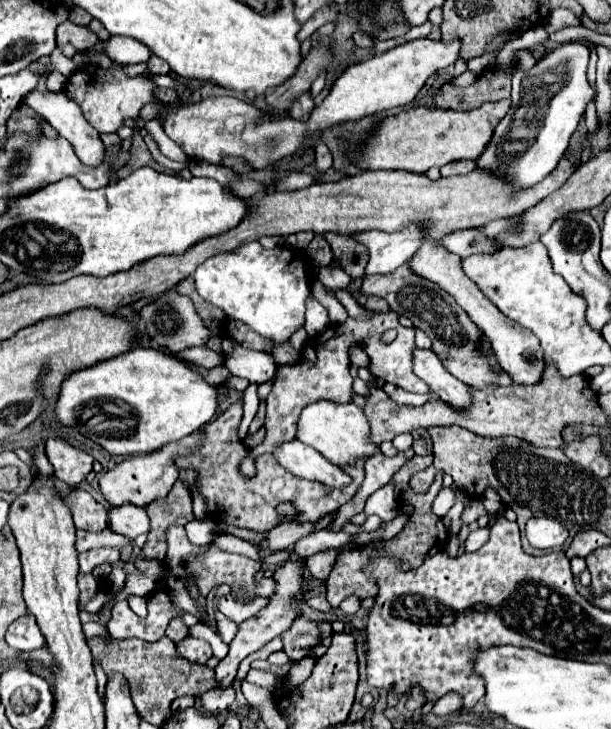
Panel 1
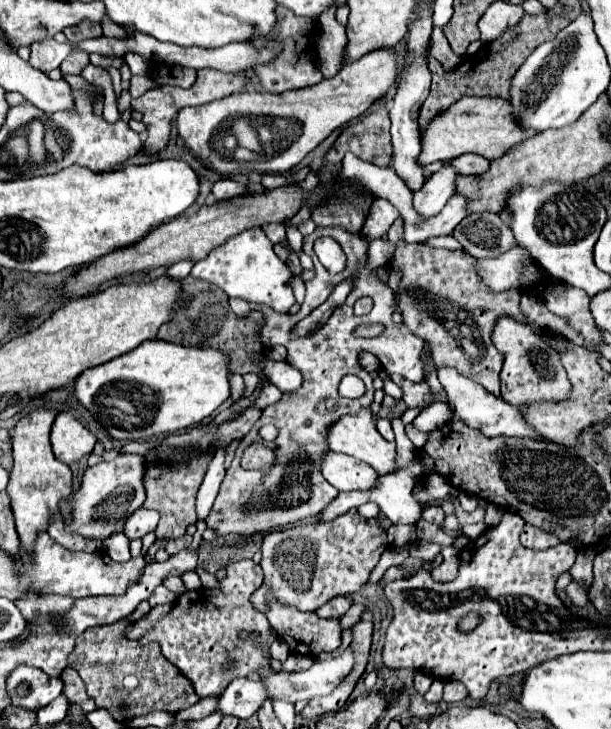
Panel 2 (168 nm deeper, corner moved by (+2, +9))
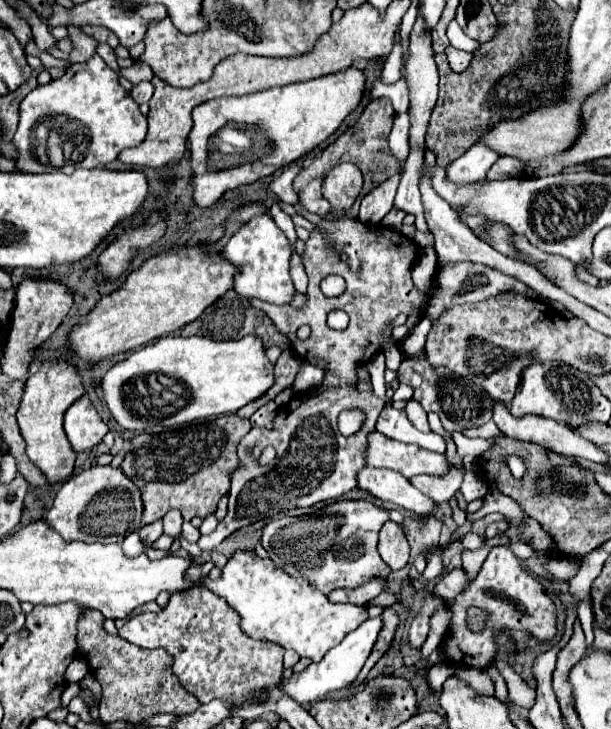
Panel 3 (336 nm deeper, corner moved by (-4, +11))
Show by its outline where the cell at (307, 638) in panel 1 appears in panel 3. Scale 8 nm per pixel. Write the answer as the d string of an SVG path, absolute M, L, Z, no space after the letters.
M372 578L368 584L360 584L358 588L334 590L328 598L330 598L330 602L350 602L350 604L362 606L362 604L368 604L372 598L376 598L384 590L384 586L386 586L386 580Z

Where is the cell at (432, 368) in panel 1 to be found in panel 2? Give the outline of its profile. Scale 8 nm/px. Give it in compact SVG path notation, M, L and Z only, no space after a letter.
M440 366L438 368L438 380L444 386L444 392L448 396L448 404L454 410L454 416L460 418L462 422L466 422L470 428L480 430L484 436L518 436L518 438L542 438L540 434L536 434L532 430L532 426L526 426L526 422L520 416L520 410L516 406L510 406L506 400L488 394L486 390L482 390L480 384L476 384L474 380L462 376L458 370L450 368L450 366Z

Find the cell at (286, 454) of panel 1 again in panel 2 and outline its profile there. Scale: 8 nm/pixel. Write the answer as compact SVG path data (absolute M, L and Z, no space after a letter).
M324 452L320 456L322 476L340 492L344 490L368 490L376 484L378 474L356 458L336 452Z

